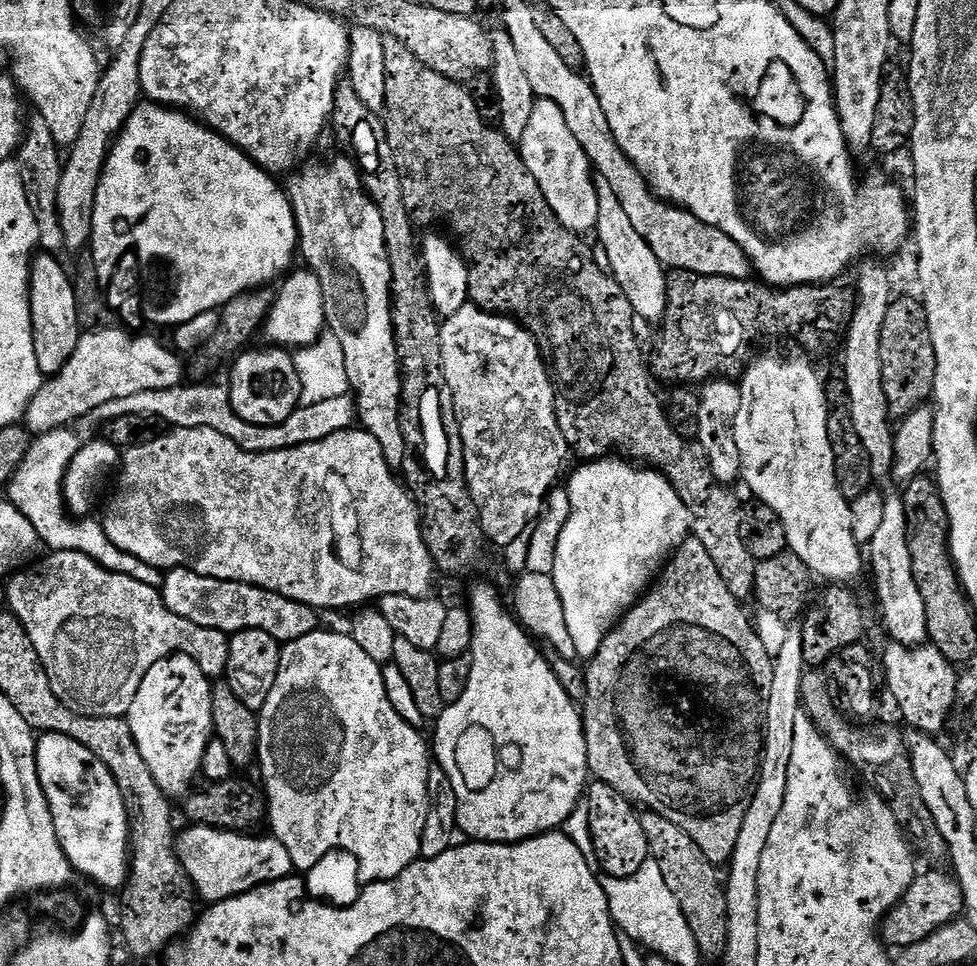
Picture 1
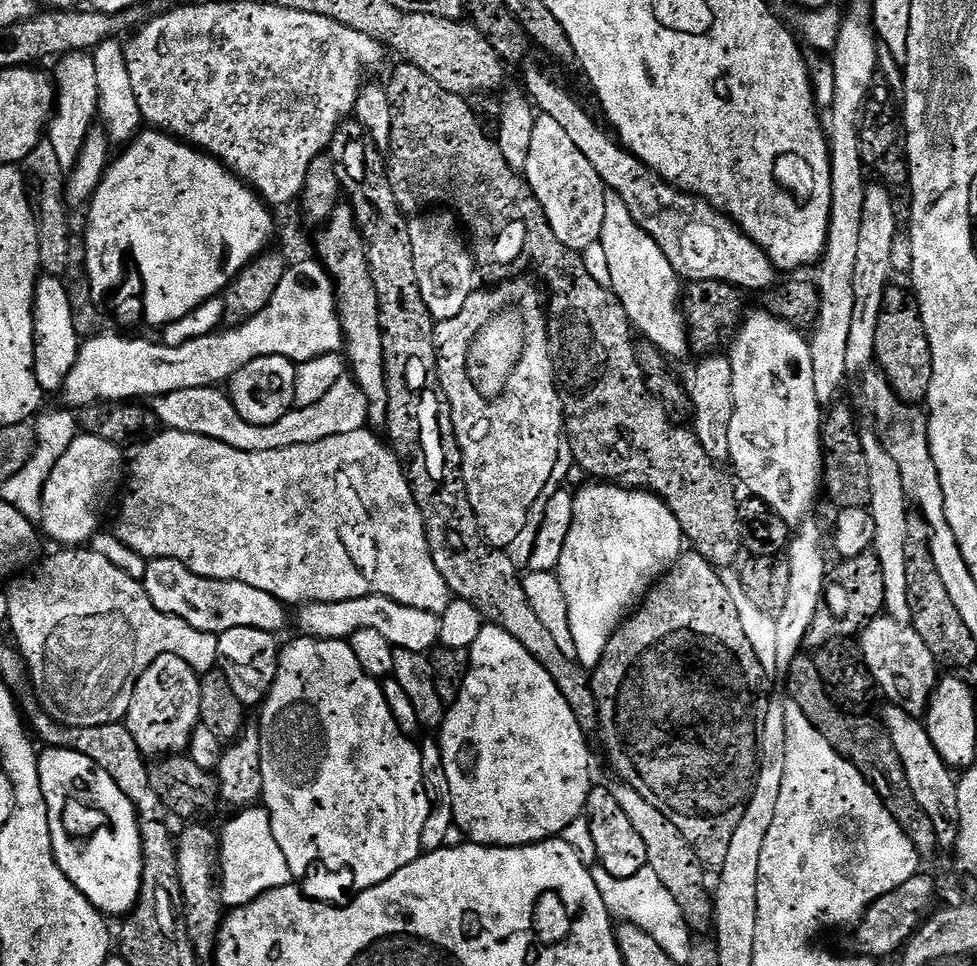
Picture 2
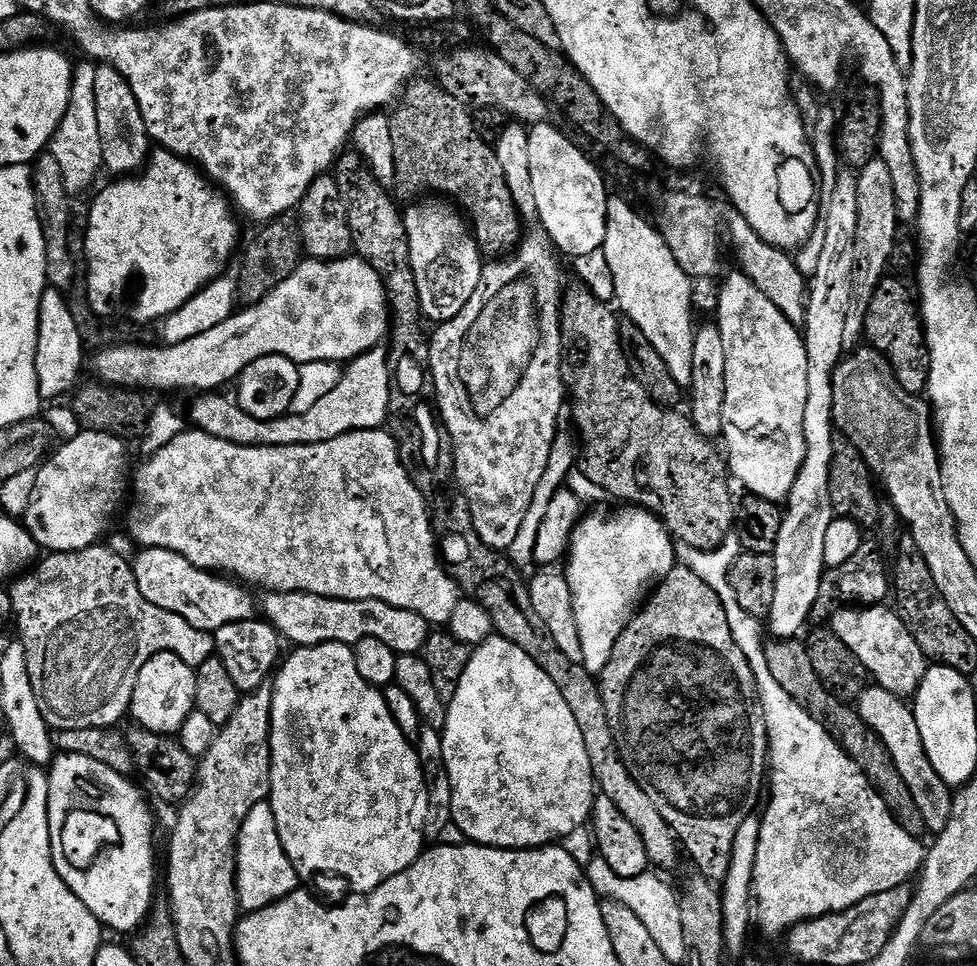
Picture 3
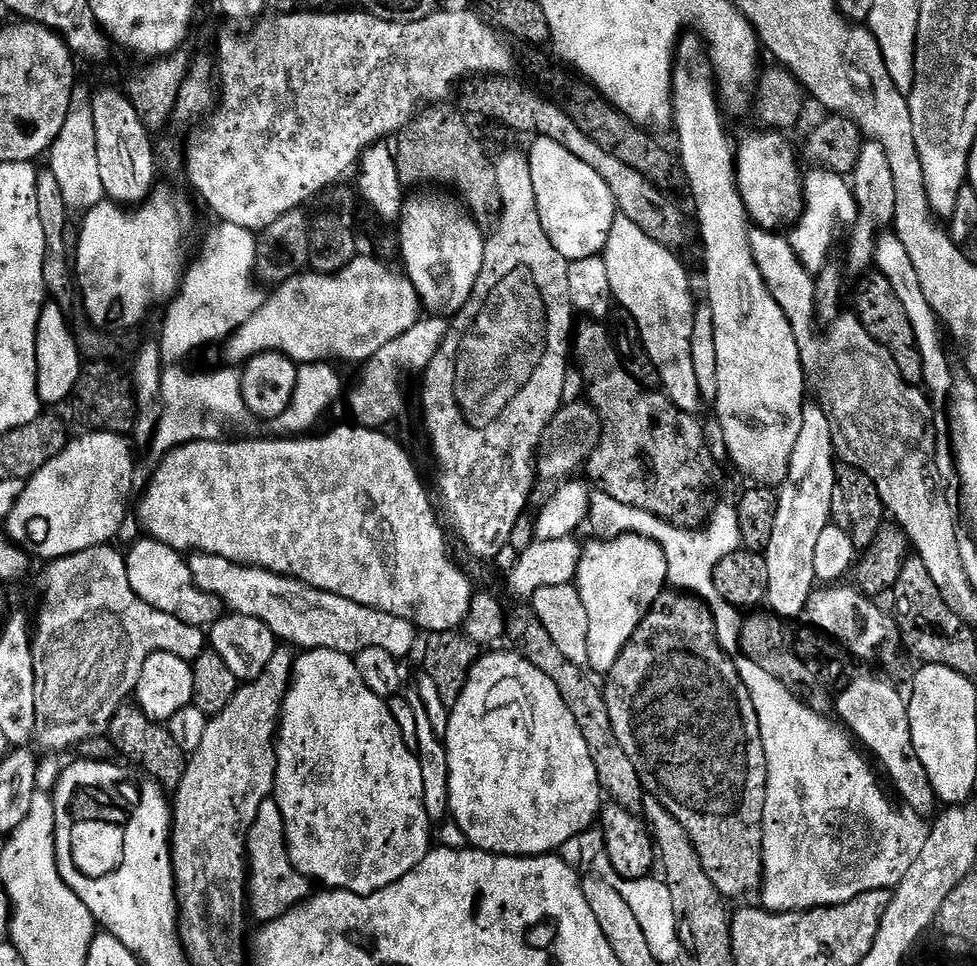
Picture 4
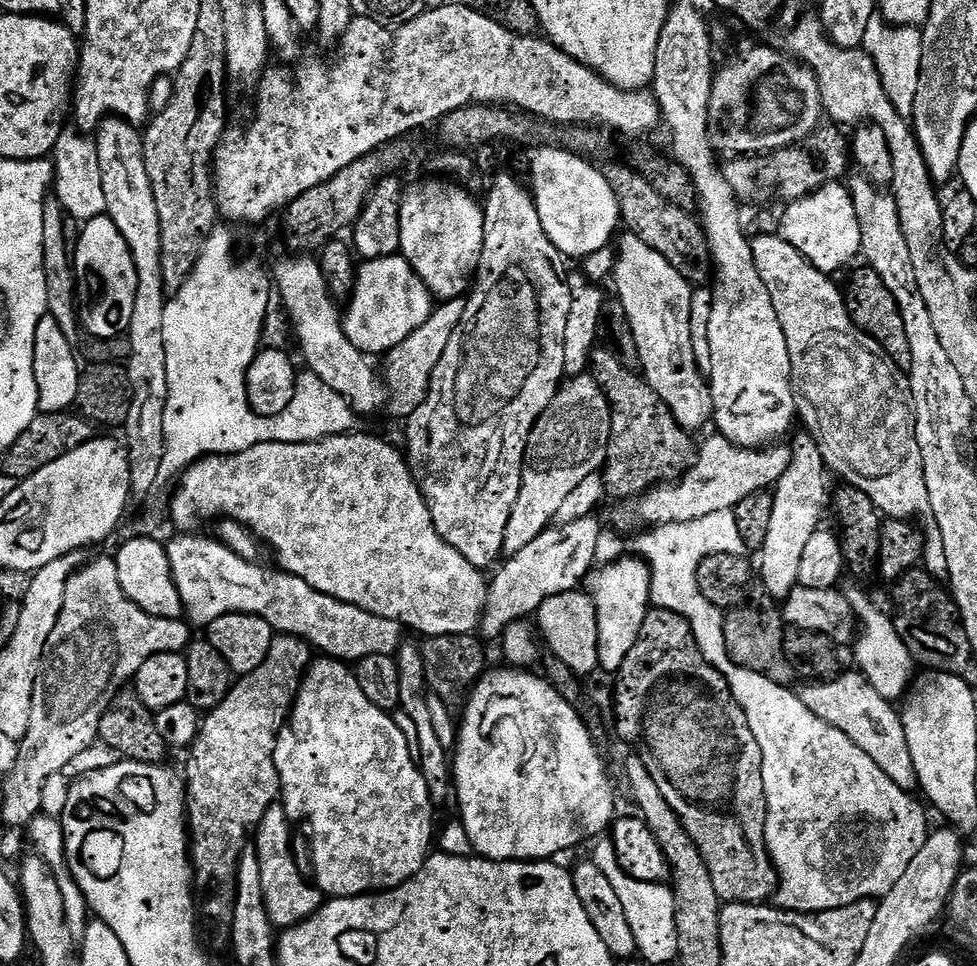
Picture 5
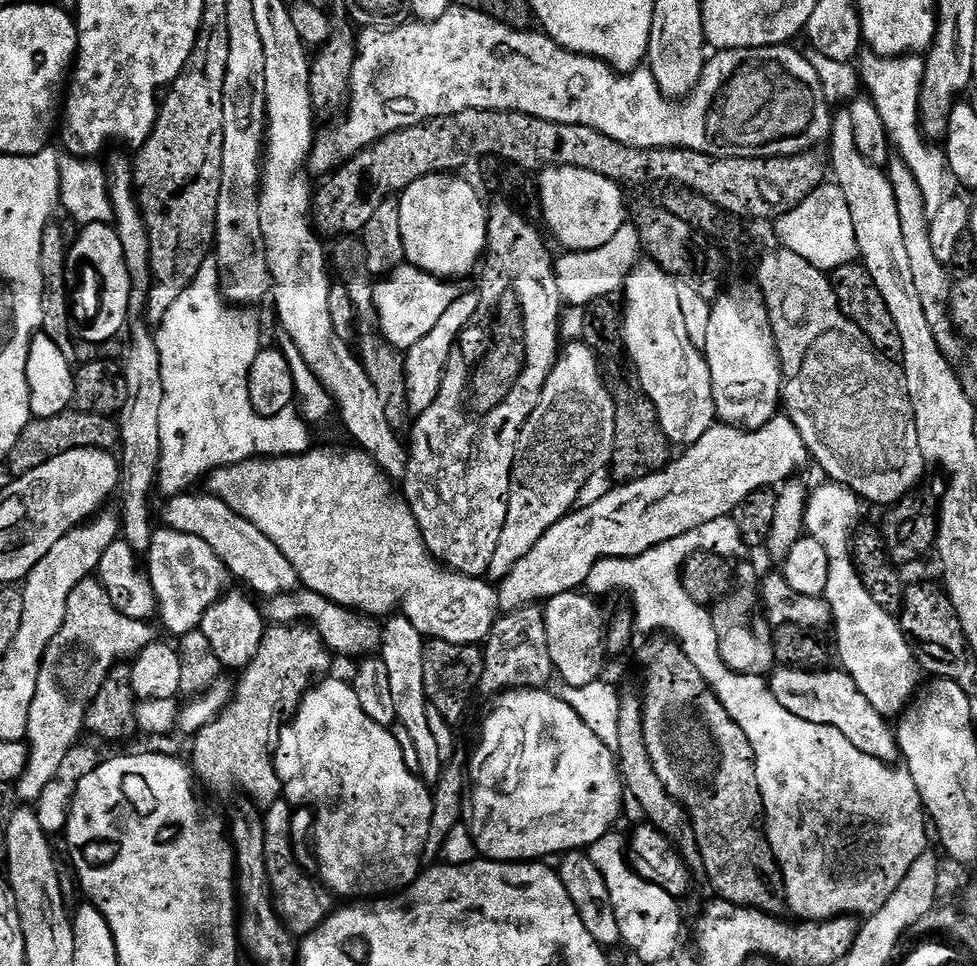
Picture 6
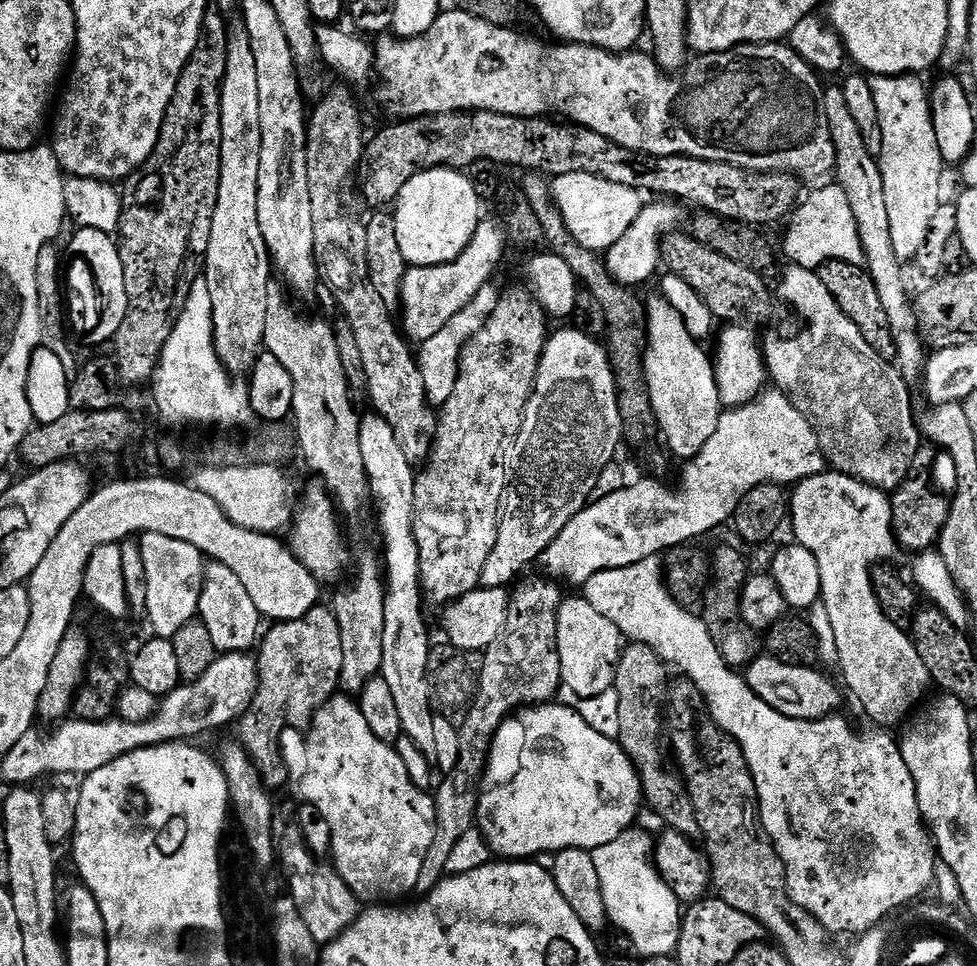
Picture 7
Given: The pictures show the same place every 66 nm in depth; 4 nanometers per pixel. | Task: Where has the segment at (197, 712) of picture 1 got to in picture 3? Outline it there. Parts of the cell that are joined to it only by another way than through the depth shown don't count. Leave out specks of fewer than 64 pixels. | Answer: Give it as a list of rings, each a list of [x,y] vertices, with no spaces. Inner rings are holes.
[[[159,652],[150,662],[146,662],[140,671],[138,686],[134,686],[130,716],[139,727],[159,736],[172,736],[190,718],[196,708],[196,673],[193,668],[175,652]]]

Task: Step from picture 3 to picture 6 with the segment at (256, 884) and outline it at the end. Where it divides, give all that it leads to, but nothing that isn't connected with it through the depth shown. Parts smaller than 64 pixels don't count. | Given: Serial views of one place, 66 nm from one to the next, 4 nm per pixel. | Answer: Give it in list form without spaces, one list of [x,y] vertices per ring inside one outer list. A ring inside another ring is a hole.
[[[287,799],[275,800],[263,813],[264,861],[268,871],[268,882],[274,897],[276,911],[287,925],[289,932],[303,938],[324,923],[334,911],[334,896],[323,883],[311,880],[296,861],[296,848],[292,845],[292,808]]]

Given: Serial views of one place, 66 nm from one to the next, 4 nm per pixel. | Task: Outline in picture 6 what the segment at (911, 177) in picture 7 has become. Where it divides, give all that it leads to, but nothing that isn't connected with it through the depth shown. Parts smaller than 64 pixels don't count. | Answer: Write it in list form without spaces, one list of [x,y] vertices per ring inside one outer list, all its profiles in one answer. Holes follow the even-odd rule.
[[[868,54],[864,65],[859,65],[858,72],[862,77],[862,84],[867,95],[874,102],[874,106],[878,106],[878,114],[882,114],[882,122],[886,122],[888,139],[892,141],[893,149],[918,182],[924,195],[924,203],[929,206],[941,204],[946,198],[946,191],[944,192],[946,156],[941,149],[940,152],[936,149],[939,147],[929,143],[924,129],[920,126],[920,91],[924,77],[924,56],[920,54],[907,56]]]

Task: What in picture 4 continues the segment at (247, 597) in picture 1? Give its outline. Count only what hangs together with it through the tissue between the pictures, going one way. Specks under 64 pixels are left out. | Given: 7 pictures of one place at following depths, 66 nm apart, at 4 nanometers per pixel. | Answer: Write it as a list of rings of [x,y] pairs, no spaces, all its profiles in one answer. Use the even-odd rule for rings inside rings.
[[[151,538],[143,539],[126,552],[130,586],[134,586],[134,594],[138,594],[142,602],[154,606],[154,610],[162,610],[195,628],[215,624],[222,615],[222,605],[196,585],[188,568],[188,560],[162,542]]]

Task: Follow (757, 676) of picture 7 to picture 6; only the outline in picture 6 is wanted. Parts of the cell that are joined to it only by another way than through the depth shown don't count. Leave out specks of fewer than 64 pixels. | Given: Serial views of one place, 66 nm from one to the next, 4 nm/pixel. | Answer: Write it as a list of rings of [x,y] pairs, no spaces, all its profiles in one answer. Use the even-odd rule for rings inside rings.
[[[777,667],[770,676],[770,687],[774,698],[790,714],[818,726],[834,726],[870,758],[885,762],[901,759],[893,725],[867,701],[854,682],[854,678],[843,670],[837,672],[803,672],[800,668]]]

